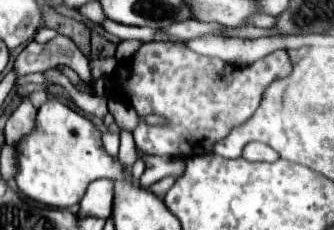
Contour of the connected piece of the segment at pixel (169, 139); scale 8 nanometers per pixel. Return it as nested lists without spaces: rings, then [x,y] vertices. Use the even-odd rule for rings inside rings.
[[[146,42],[138,48],[138,52],[132,56],[128,66],[119,65],[128,70],[129,76],[119,86],[112,89],[124,90],[124,96],[128,102],[136,108],[140,116],[156,114],[166,118],[164,124],[160,126],[150,126],[150,124],[138,124],[134,130],[134,142],[136,146],[146,152],[146,154],[156,154],[156,156],[192,156],[194,146],[200,144],[202,140],[212,138],[212,144],[220,142],[220,138],[228,136],[228,130],[244,124],[260,106],[260,100],[266,92],[266,88],[278,80],[286,78],[292,72],[292,62],[286,54],[286,50],[274,50],[272,54],[248,64],[248,66],[232,66],[224,62],[222,58],[216,56],[202,56],[192,52],[180,42]]]

